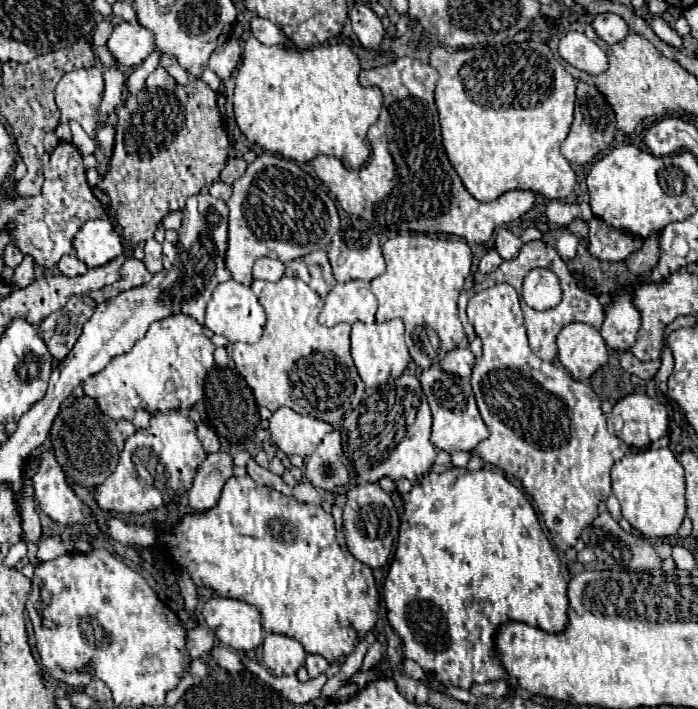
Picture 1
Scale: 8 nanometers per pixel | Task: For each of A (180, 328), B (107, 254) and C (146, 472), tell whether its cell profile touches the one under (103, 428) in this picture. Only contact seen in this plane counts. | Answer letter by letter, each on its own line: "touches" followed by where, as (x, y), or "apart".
A: touches (98, 405)
B: apart
C: touches (112, 471)

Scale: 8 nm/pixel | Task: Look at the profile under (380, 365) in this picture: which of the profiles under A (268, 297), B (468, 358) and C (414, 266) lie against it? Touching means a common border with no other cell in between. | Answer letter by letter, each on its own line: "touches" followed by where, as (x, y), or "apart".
A: touches (358, 373)
B: apart
C: touches (401, 321)

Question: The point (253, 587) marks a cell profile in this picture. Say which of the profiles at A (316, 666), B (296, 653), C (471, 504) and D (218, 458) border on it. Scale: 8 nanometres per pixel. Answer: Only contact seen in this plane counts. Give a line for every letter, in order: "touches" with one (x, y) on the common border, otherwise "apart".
A: touches (320, 655)
B: touches (290, 636)
C: touches (381, 597)
D: touches (217, 500)

